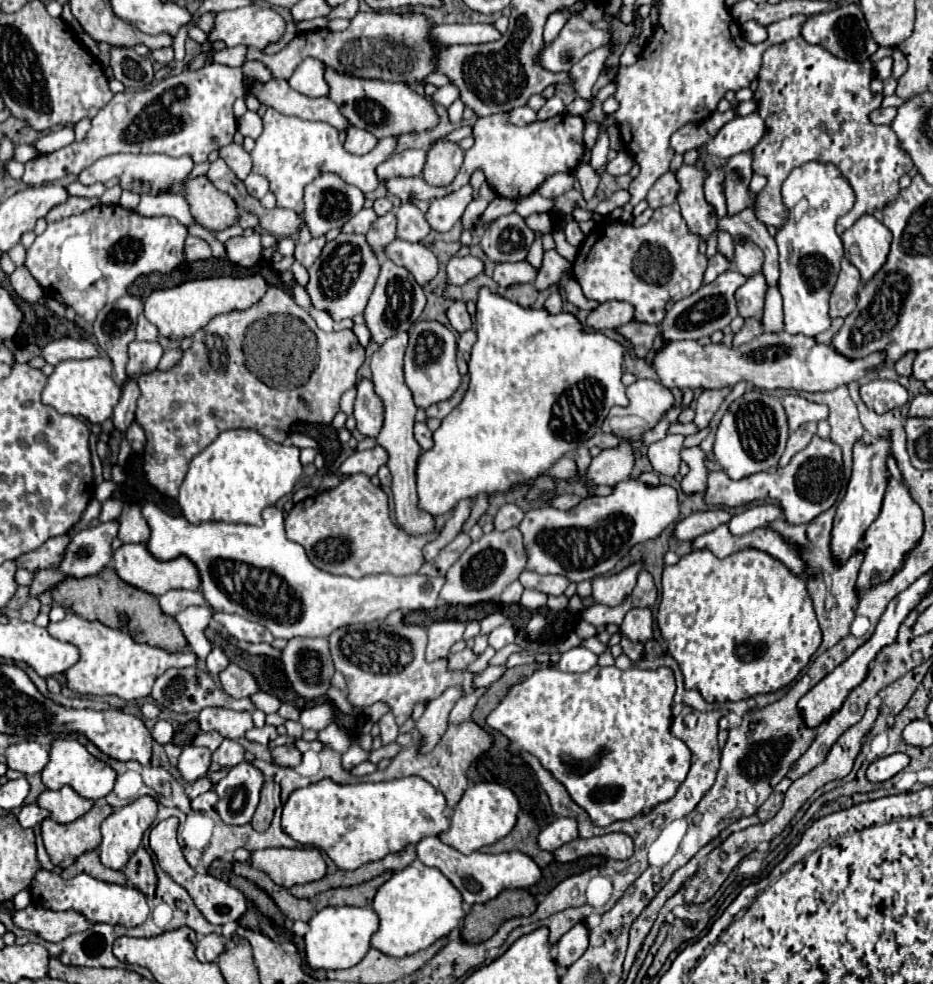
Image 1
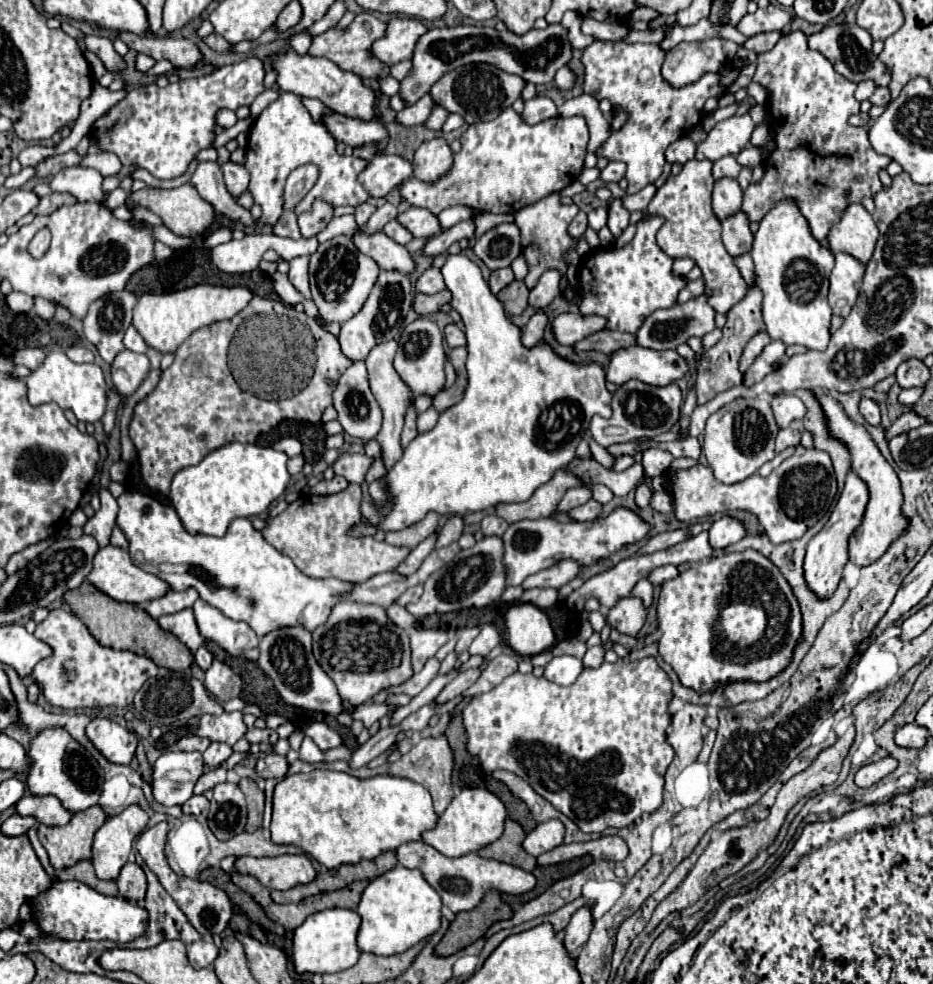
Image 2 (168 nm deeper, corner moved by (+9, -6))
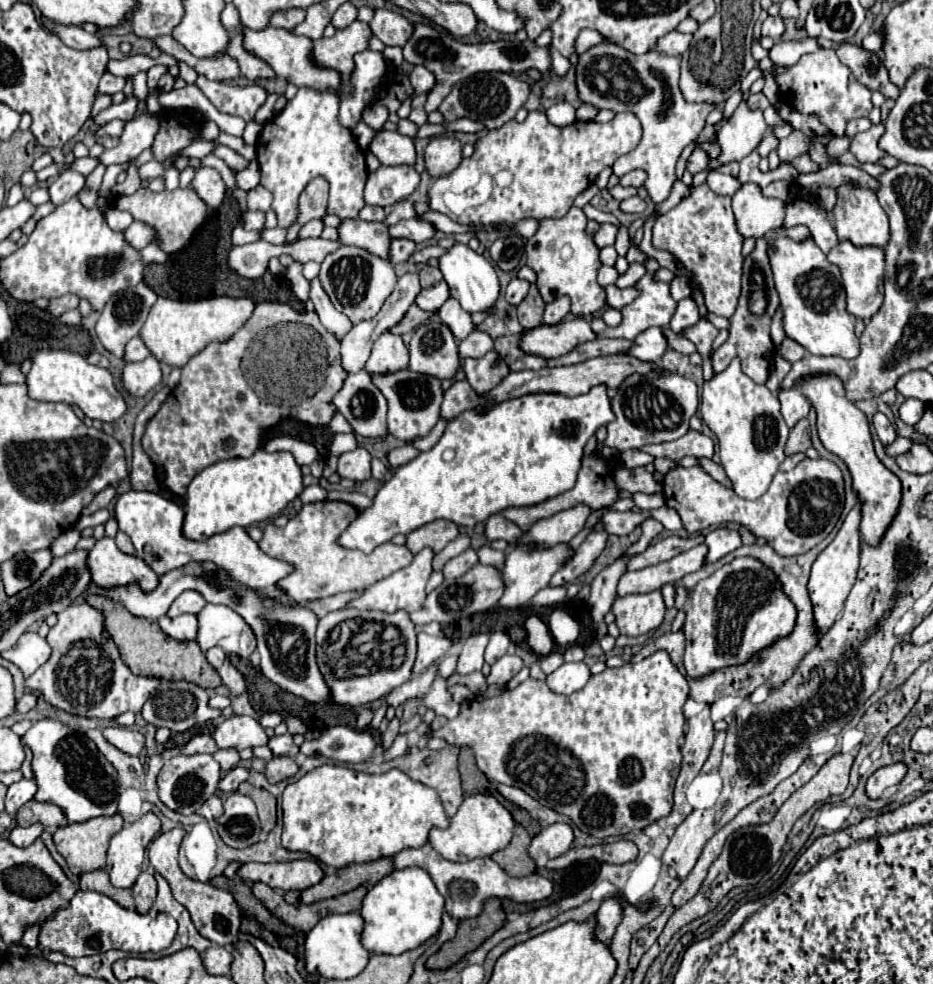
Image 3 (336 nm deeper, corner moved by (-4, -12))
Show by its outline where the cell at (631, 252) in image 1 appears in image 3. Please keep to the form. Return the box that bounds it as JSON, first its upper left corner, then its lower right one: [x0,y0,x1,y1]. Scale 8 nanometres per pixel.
[591,257,677,341]

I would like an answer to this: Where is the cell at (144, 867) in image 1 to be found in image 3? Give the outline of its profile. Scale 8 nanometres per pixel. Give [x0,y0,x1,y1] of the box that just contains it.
[133,873,157,913]

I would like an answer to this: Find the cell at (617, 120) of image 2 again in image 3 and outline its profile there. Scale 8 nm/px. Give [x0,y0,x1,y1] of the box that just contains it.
[427,111,641,225]

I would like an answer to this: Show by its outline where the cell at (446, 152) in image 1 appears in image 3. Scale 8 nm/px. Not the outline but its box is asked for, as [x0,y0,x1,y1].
[425,135,461,177]

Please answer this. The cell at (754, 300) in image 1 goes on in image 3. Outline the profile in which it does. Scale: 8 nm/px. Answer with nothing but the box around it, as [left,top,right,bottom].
[653,183,743,317]

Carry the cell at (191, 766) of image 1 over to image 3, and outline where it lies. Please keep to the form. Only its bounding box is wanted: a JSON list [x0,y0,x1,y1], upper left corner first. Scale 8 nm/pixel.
[157,755,221,815]

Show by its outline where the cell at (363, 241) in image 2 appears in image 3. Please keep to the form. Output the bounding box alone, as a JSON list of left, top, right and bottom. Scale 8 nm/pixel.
[339,219,391,259]

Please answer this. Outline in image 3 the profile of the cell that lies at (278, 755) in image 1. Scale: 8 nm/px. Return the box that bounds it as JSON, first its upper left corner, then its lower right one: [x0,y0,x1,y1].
[265,757,299,783]

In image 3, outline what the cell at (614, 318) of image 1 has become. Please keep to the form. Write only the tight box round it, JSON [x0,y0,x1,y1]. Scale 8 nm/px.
[521,317,595,359]

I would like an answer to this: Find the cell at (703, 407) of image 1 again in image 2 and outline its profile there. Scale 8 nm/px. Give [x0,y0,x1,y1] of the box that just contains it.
[696,285,764,405]

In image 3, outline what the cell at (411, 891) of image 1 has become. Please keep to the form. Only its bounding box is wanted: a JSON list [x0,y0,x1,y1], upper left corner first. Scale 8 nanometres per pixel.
[361,867,445,953]

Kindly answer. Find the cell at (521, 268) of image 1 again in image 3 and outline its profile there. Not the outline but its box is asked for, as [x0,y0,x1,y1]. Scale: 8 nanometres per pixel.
[505,279,529,305]

